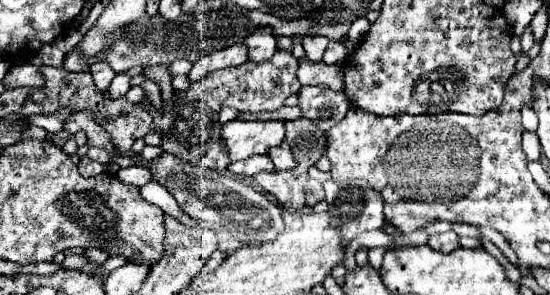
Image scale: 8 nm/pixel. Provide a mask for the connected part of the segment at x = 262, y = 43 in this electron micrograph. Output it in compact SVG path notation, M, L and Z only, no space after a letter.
M261 26L257 32L249 34L245 38L245 46L249 50L251 62L263 62L269 60L277 52L277 40L269 26Z

